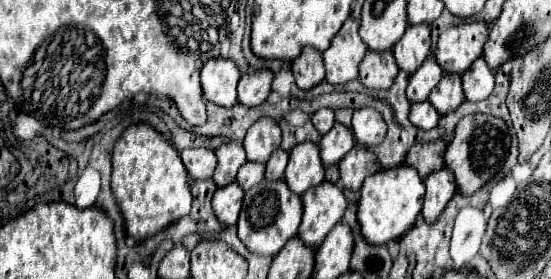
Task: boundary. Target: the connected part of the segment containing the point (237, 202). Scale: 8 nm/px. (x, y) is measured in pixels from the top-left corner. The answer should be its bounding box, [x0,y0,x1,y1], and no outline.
[213,183,243,225]

